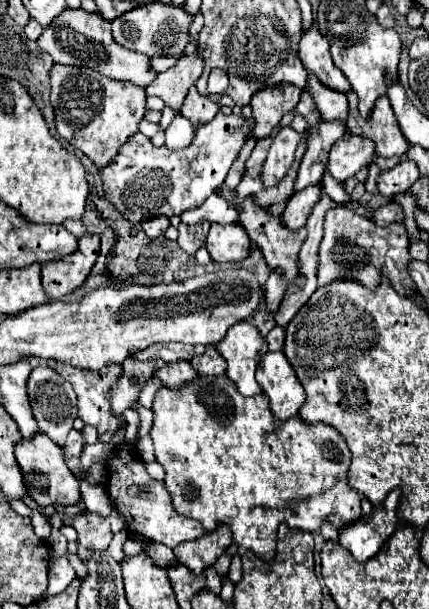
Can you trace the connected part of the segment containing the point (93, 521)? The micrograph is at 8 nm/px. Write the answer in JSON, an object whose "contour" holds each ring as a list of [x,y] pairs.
{"contour":[[[75,514],[69,520],[63,520],[77,530],[77,556],[81,562],[87,562],[93,552],[103,552],[109,548],[113,532],[109,528],[109,520],[97,514]]]}

